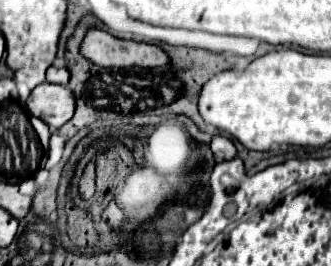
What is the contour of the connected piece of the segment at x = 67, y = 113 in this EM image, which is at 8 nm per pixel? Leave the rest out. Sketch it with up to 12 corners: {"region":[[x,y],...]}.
{"region":[[41,83],[27,109],[59,129],[73,117],[75,99],[63,85]]}

